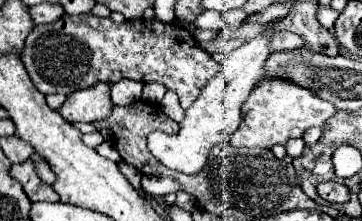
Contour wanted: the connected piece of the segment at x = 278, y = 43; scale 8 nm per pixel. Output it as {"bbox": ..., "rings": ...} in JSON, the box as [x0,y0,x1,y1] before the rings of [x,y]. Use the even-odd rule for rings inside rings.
{"bbox":[272,30,306,52],"rings":[[[282,30],[282,32],[276,32],[276,38],[272,38],[274,52],[290,52],[290,50],[300,50],[300,48],[306,48],[306,42],[294,32]]]}

